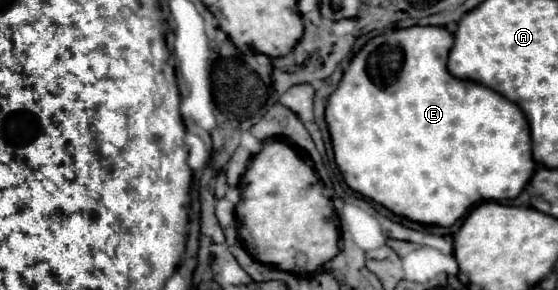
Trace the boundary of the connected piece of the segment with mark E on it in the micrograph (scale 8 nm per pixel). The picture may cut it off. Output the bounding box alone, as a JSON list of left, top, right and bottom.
[326,25,536,227]

